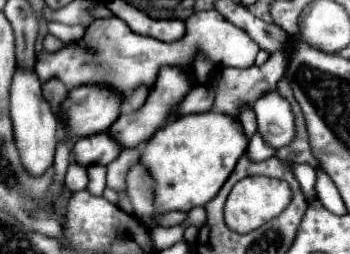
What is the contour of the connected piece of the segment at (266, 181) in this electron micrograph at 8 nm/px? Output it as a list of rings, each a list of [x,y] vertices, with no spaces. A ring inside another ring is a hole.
[[[248,176],[244,180],[240,180],[224,207],[224,220],[226,225],[235,232],[246,234],[256,230],[268,222],[268,218],[276,218],[276,214],[280,214],[280,210],[284,210],[290,202],[290,186],[284,180],[276,180],[276,178],[268,178],[268,176]]]

